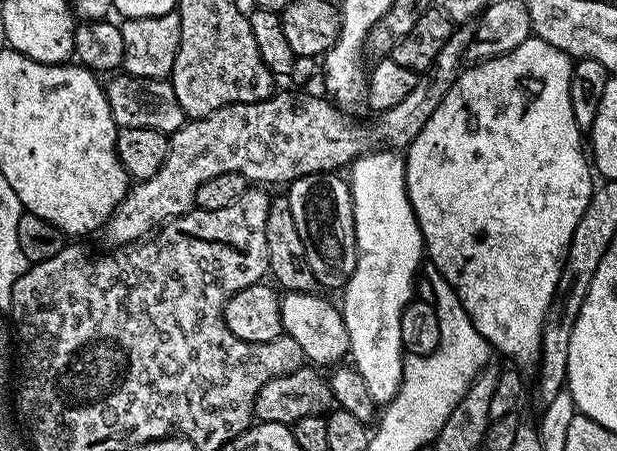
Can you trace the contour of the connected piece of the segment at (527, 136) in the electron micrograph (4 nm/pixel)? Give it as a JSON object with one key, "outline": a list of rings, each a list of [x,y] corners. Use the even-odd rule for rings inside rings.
{"outline":[[[531,38],[520,42],[516,50],[506,52],[503,56],[479,60],[469,66],[471,68],[463,67],[454,77],[452,90],[448,90],[448,94],[444,94],[444,102],[436,106],[436,114],[428,118],[424,130],[420,130],[420,134],[416,134],[410,147],[405,149],[406,189],[422,231],[424,252],[429,263],[431,260],[436,271],[454,288],[454,292],[460,298],[464,310],[470,316],[478,333],[488,341],[495,353],[503,352],[504,355],[511,356],[522,364],[533,365],[540,354],[544,314],[554,297],[556,282],[560,282],[560,274],[566,261],[566,251],[572,242],[576,222],[584,218],[584,210],[588,210],[590,196],[596,187],[595,181],[590,181],[592,164],[584,151],[584,132],[578,127],[576,118],[572,114],[572,102],[568,98],[572,60],[565,52],[556,50],[556,46]]]}

